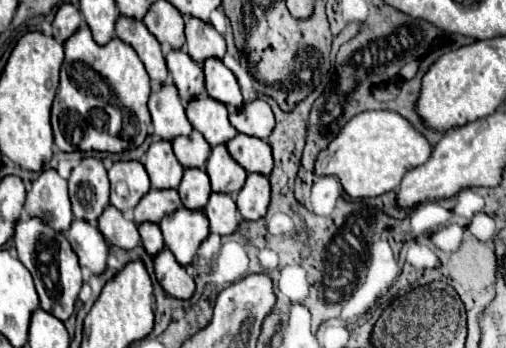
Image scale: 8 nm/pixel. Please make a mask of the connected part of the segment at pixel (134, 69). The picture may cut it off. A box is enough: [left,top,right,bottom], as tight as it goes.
[51,24,151,154]

